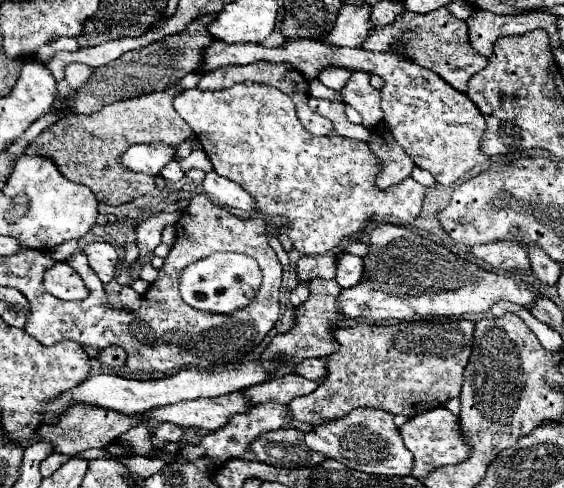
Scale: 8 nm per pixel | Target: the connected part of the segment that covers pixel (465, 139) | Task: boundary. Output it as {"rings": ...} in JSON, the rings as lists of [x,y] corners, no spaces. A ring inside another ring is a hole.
{"rings":[[[220,40],[210,42],[204,50],[202,50],[202,72],[208,70],[216,70],[220,66],[226,64],[252,64],[258,60],[268,60],[268,62],[290,62],[306,80],[316,80],[320,70],[326,68],[346,68],[350,72],[368,72],[368,74],[376,74],[384,80],[382,86],[382,110],[384,110],[384,122],[390,126],[390,132],[394,136],[394,140],[404,148],[404,152],[410,156],[410,160],[428,170],[438,184],[450,186],[456,184],[468,170],[478,168],[482,164],[486,164],[490,158],[484,156],[480,152],[480,140],[484,136],[484,118],[480,116],[478,108],[472,104],[472,100],[468,100],[466,94],[454,90],[450,84],[446,84],[438,74],[434,74],[428,68],[422,68],[414,62],[410,62],[406,56],[396,54],[396,52],[370,52],[364,48],[340,48],[340,46],[330,46],[324,42],[316,42],[316,40],[290,40],[288,46],[278,46],[278,48],[264,48],[260,44],[224,44]]]}

